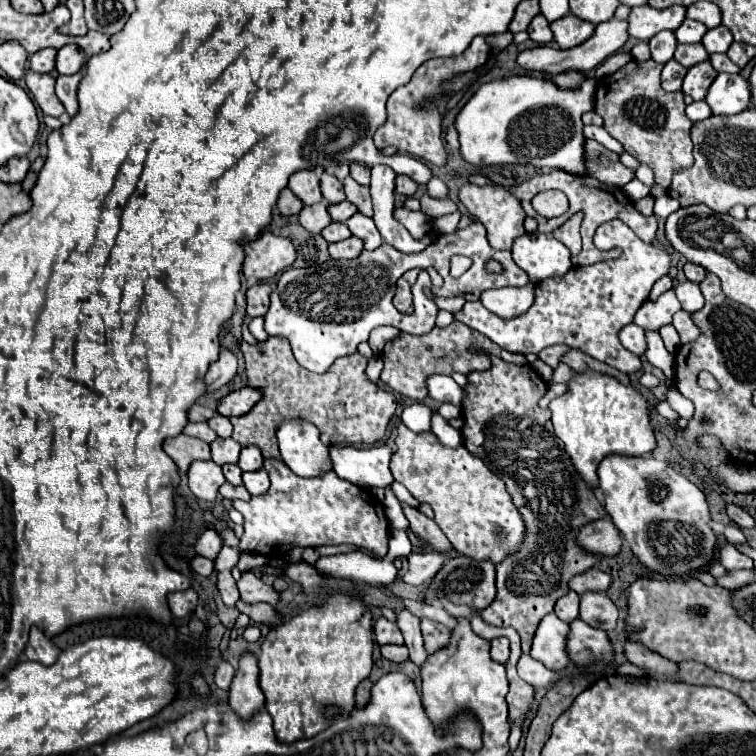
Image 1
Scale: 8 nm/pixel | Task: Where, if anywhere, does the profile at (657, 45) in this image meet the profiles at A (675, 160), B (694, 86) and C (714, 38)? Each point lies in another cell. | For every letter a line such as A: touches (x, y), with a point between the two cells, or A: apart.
A: touches (660, 63)
B: apart
C: apart

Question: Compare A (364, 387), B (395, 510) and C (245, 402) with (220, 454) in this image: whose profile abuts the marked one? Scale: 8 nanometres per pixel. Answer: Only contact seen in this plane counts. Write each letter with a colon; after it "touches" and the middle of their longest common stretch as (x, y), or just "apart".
A: touches (236, 441)
B: apart
C: apart

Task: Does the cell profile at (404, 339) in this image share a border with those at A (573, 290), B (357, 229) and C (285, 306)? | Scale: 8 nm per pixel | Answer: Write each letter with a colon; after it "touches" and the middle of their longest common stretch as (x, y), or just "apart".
A: touches (489, 338)
B: apart
C: touches (417, 334)

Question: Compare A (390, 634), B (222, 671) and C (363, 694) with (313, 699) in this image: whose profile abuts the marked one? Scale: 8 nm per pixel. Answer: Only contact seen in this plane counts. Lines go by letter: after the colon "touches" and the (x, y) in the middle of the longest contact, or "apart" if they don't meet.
A: touches (373, 630)
B: touches (231, 681)
C: touches (355, 688)

